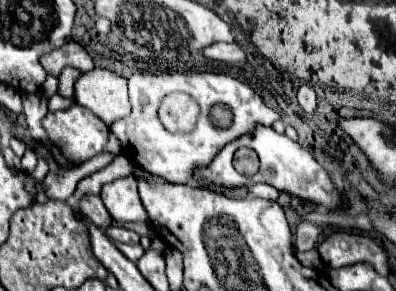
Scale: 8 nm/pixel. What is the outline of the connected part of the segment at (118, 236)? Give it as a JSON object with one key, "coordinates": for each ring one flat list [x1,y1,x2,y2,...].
{"coordinates":[[109,227,105,229,105,235,111,241,121,241,121,243,139,243,139,235,135,231,123,229,123,227]]}

